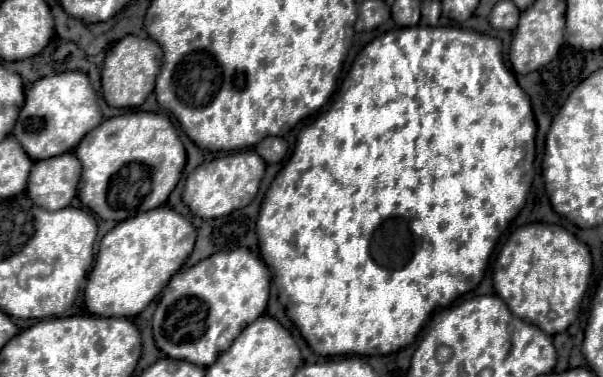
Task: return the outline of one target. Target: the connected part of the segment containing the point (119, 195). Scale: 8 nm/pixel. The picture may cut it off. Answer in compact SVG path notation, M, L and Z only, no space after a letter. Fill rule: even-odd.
M146 111L104 119L96 129L84 135L74 153L82 163L80 201L98 217L110 221L124 221L168 205L168 198L186 165L186 151L172 121L166 115Z

